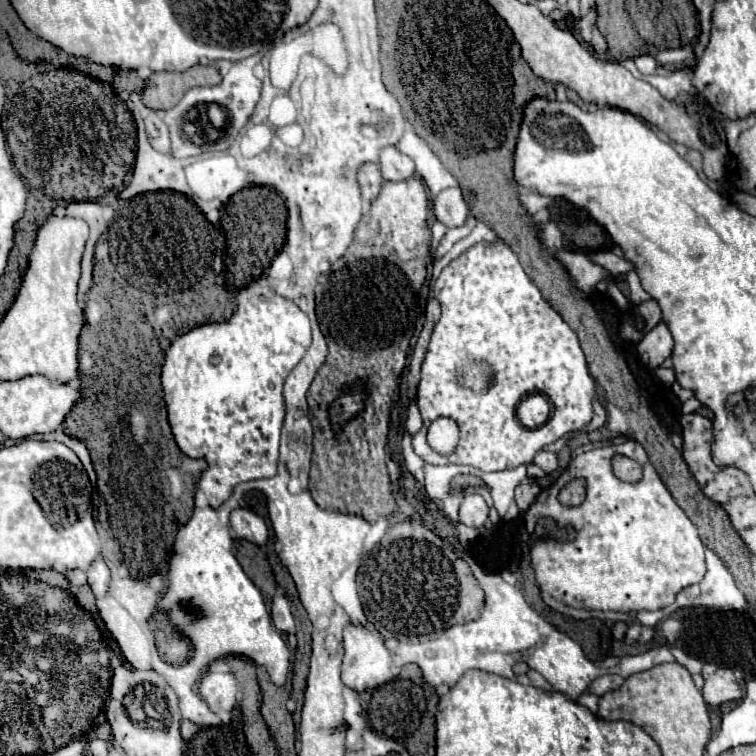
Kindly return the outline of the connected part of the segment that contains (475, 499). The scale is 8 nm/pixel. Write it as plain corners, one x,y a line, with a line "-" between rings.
471,493
471,495
465,495
461,503
459,521
467,527
483,527
487,521
487,513
489,513
489,507
483,501
483,497
477,493

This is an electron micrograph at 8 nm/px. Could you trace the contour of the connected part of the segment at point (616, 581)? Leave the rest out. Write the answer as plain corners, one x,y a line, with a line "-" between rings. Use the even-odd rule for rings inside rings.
625,441
621,445
607,445
587,453
581,453
571,459
569,467
561,473
561,477
549,487
539,493
535,503
525,513
525,527
533,533
537,519
553,517
561,525
571,525
577,531
577,537
567,543
559,543
555,539
531,539
529,541
529,555
531,567
535,571
537,583
541,591
547,591
557,601
565,605
579,607
579,609
601,609
601,611
657,611
665,609
675,601
675,595
701,581
705,575
705,557
703,557
703,543
697,535
695,525
689,521
685,511
675,503
669,489
657,475
655,467
647,459
645,449
637,441
-
623,453
643,465
643,479
637,483
623,483
613,475
611,457
-
583,477
587,481
587,497
579,507
561,507
557,501
557,493
571,481

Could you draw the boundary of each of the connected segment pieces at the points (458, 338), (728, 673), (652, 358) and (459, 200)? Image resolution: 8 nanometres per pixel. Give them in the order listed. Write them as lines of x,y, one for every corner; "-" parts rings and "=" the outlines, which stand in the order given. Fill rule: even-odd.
479,241
475,243
469,251
465,251
463,255
459,255
457,259
453,259
439,275
437,283
435,283
435,297
437,301
441,303
441,319
439,323
435,325
433,333
431,333
431,341
429,341
429,347
427,347
427,355
425,355
425,361
421,365
421,381
419,381
419,387
417,387
417,403
419,403
419,411
421,411
421,417
423,417
423,429
413,437
413,445
415,445
415,453
431,463
431,465
447,465
447,463
465,463
465,465
473,465
481,471
503,471
503,469
513,469
513,467
519,467
519,465
527,465
533,461
533,457
537,455
537,451
541,451
545,445
551,445
555,443
559,437
567,435
567,433
573,433
573,431
579,431
583,429
589,421
591,421
591,401
595,399
595,381
591,379
589,375
589,369
587,369
587,363
585,363
585,357
583,357
583,351
579,347
579,341
577,341
577,335
571,331
571,327
559,317
559,313
541,297
541,291
531,283
531,279
525,275
517,255
511,251
511,247
503,241
495,241
495,243
487,243
487,241
-
471,359
483,359
487,365
491,365
489,370
485,366
485,369
481,369
481,375
477,373
479,369
473,369
475,363
481,363
482,361
-
529,393
543,393
554,404
553,414
549,420
537,427
535,431
531,429
525,429
519,421
513,421
515,419
515,409
517,409
517,403
529,395
-
439,417
451,417
457,425
459,425
459,431
461,431
461,439
459,439
459,445
455,449
455,453
451,455
441,455
437,451
433,451
427,443
427,429
429,425
439,419
=
729,667
717,669
703,687
703,699
709,705
721,705
729,701
739,701
743,697
743,685
737,673
=
659,321
653,331
649,331
641,343
637,345
637,351
639,351
639,357
651,367
659,367
673,351
673,337
667,329
667,325
663,321
=
451,187
451,189
441,191
433,199
433,213
447,227
463,225
465,219
469,217
469,207
463,201
461,189
459,187

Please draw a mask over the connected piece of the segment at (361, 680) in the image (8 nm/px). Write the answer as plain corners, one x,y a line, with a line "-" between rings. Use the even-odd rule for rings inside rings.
347,625
343,633
343,643
345,643
345,657
343,657
343,683
353,689
353,691
371,691
387,681
395,679
393,667
391,667
391,655
383,645
383,639
375,633
371,633
367,627
357,627
357,625

